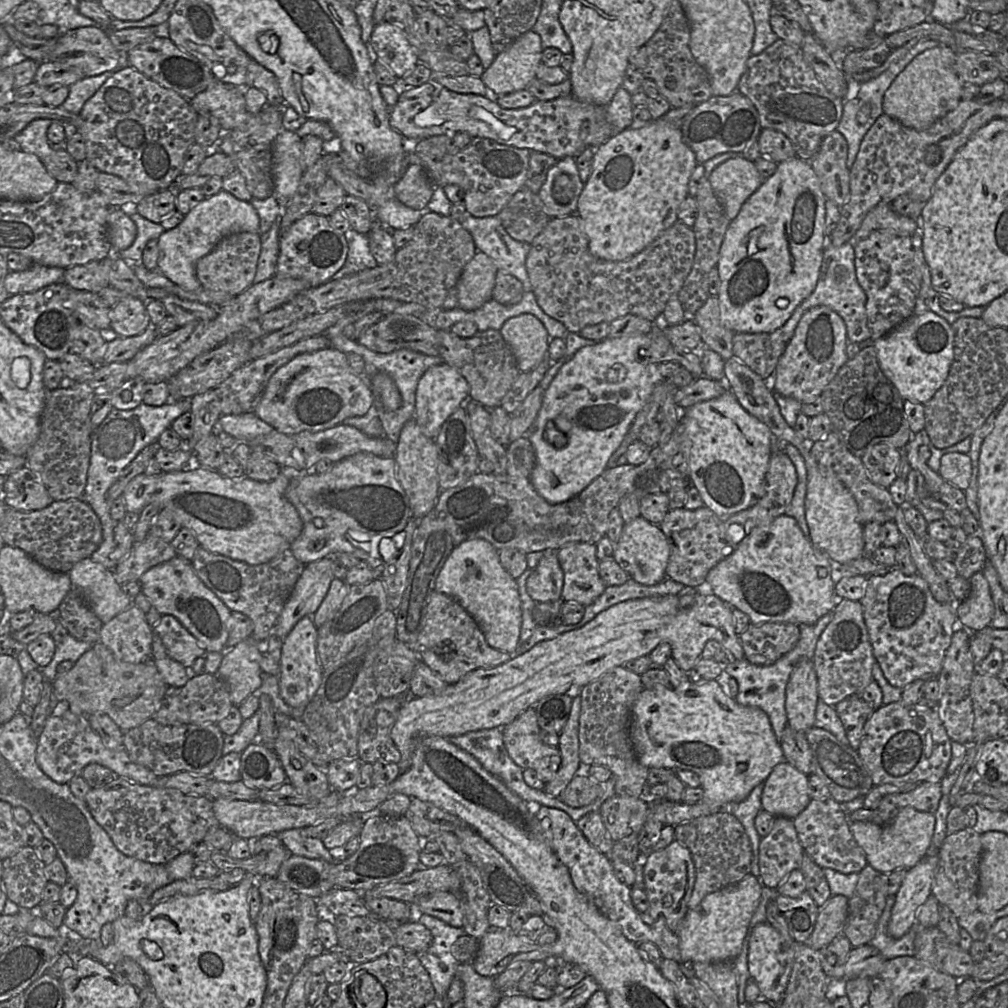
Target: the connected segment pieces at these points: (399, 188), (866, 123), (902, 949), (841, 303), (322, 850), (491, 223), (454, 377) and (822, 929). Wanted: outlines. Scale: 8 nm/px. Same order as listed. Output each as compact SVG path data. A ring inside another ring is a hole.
M411 163L395 184L395 195L404 205L423 212L434 187L424 167L420 163Z
M929 39L929 40L919 41L913 47L911 47L910 50L903 57L901 57L893 64L891 64L890 67L882 74L880 74L878 77L873 78L867 82L861 83L859 90L854 98L849 100L844 100L842 116L836 128L836 131L841 133L847 141L848 153L847 153L846 165L849 169L852 168L856 160L860 144L865 134L874 124L876 119L881 114L883 114L883 109L882 109L883 96L886 90L891 85L891 83L894 81L897 75L911 62L911 60L914 57L924 52L925 50L935 48L939 45L940 43L936 40Z
M895 895L887 896L885 907L877 922L874 937L868 943L877 948L885 959L901 956L914 956L914 939L916 937L916 923L901 938L895 939L888 934L888 922Z
M847 242L841 246L826 244L816 288L781 327L783 340L788 344L804 313L816 306L827 306L842 317L846 325L849 342L860 343L871 339L871 331L867 324L866 300L867 296L856 277L854 244L852 242Z
M304 828L284 830L277 836L292 854L311 859L321 859L329 863L336 862L333 855L324 846L323 841L307 836Z
M465 210L459 222L471 234L477 251L493 260L497 271L515 276L522 283L524 291L532 292L526 269L531 244L513 239L498 215L478 218Z
M446 362L427 369L417 385L414 416L423 434L435 440L443 423L469 399L469 390L467 380Z
M843 895L831 896L821 907L814 929L806 945L821 950L837 935L843 933L848 912L848 898Z

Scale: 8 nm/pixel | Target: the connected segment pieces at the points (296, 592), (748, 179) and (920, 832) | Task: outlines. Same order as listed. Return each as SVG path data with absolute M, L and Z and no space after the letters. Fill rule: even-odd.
M328 557L305 565L273 629L283 640L299 620L311 616L324 600L333 580L332 563Z
M742 155L719 164L708 175L708 180L730 221L736 218L744 202L763 182L755 163Z
M904 807L885 825L871 821L851 821L849 828L864 851L867 864L881 873L890 873L898 869L910 869L926 855L934 834L935 822L935 814Z

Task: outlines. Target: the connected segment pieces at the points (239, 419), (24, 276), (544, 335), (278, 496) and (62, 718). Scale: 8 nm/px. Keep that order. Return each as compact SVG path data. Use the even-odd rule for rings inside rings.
M255 413L221 415L217 427L234 437L239 443L249 443L254 438L267 435L274 430Z
M38 263L24 271L10 271L3 279L7 292L12 296L16 294L32 293L50 284L63 281L65 269L60 267L47 267Z
M523 313L506 320L500 329L511 348L520 372L536 367L548 356L550 336L543 323L530 313Z
M193 465L188 470L162 472L149 476L145 473L134 477L126 486L123 497L128 512L140 514L151 503L173 512L181 527L190 530L199 545L209 552L227 556L249 565L269 562L301 534L303 523L296 508L286 499L285 492L292 475L282 468L277 478L271 482L255 481L246 476L238 479L227 478L216 470Z
M53 690L48 718L38 738L36 749L37 764L49 778L59 784L68 784L74 776L81 775L85 766L96 763L110 769L117 777L126 778L141 785L157 784L159 777L148 768L134 763L129 758L125 747L116 750L107 748L100 736L91 728L88 716L75 714L70 709L62 715L51 716L58 703L54 698Z

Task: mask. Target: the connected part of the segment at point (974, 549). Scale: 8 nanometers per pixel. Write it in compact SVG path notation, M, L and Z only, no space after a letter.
M968 536L955 554L953 562L958 575L969 580L975 573L983 570L986 559L982 539L978 536Z

